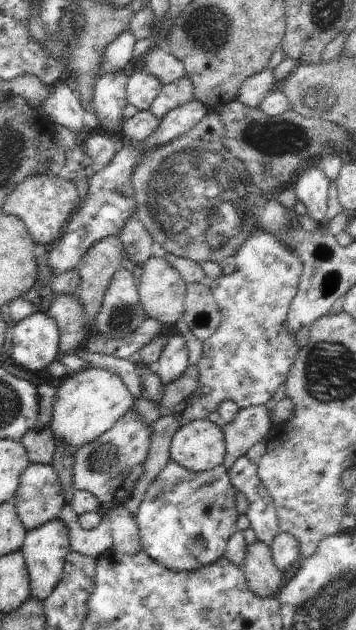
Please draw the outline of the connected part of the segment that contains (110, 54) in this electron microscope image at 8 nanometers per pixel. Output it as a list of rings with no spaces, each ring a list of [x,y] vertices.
[[[126,30],[119,35],[106,49],[99,69],[99,76],[108,72],[130,71],[133,64],[133,50],[137,39]]]

